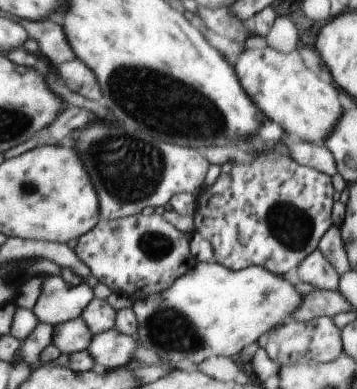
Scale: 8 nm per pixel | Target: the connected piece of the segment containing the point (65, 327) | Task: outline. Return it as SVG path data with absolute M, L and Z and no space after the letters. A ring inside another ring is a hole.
M77 317L76 319L53 326L52 344L59 348L61 354L71 355L89 348L92 339L87 325Z

